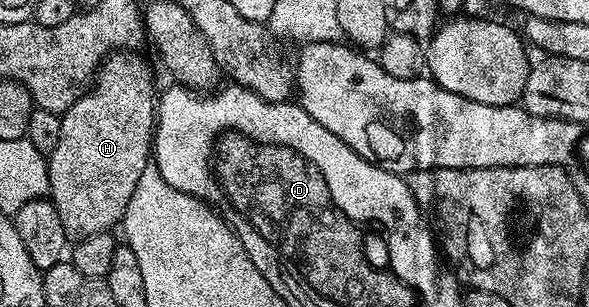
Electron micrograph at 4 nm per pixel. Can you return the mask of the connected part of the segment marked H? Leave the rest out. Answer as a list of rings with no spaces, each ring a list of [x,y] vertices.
[[[116,52],[103,59],[89,92],[82,94],[61,116],[61,140],[57,140],[57,148],[53,148],[47,158],[51,185],[49,197],[71,240],[97,236],[97,232],[108,232],[118,227],[141,172],[153,158],[157,121],[155,78],[145,59],[130,58],[129,55]]]

